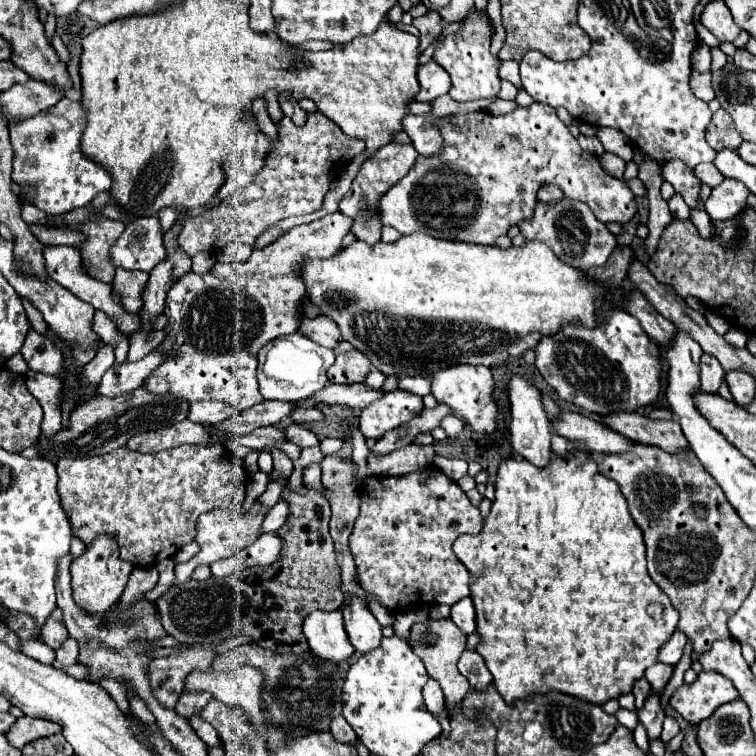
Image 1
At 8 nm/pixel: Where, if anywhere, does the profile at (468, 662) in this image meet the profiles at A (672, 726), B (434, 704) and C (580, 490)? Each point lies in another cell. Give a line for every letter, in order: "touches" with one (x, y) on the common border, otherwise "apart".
A: apart
B: apart
C: touches (485, 665)

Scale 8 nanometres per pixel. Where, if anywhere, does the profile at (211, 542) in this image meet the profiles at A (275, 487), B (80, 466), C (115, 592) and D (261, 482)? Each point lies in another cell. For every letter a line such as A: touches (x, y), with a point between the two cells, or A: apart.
A: touches (264, 504)
B: touches (205, 512)
C: apart
D: touches (252, 503)

